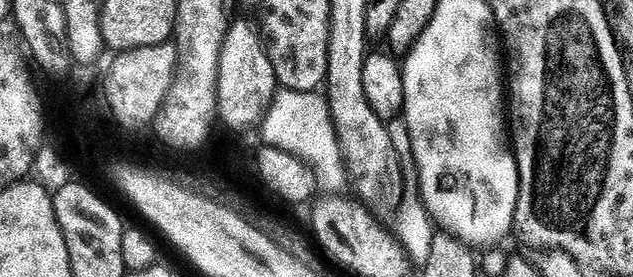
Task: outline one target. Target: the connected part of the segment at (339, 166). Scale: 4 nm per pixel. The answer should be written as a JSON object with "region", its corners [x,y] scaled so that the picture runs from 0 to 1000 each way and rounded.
{"region":[[[442,325],[433,354],[412,469],[420,527],[453,545],[468,570],[487,581],[507,635],[509,657],[536,661],[545,646],[545,563],[539,542],[536,491],[529,484],[529,444],[523,430],[515,361],[491,329]]]}

